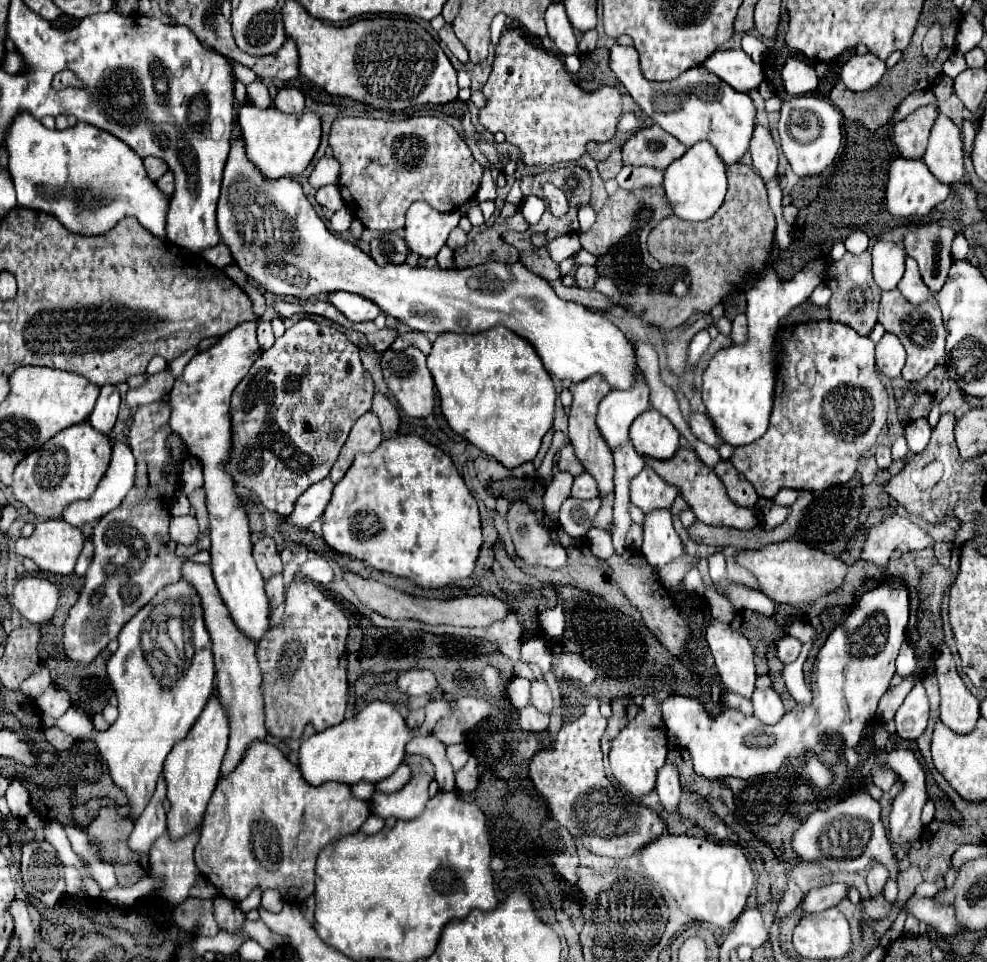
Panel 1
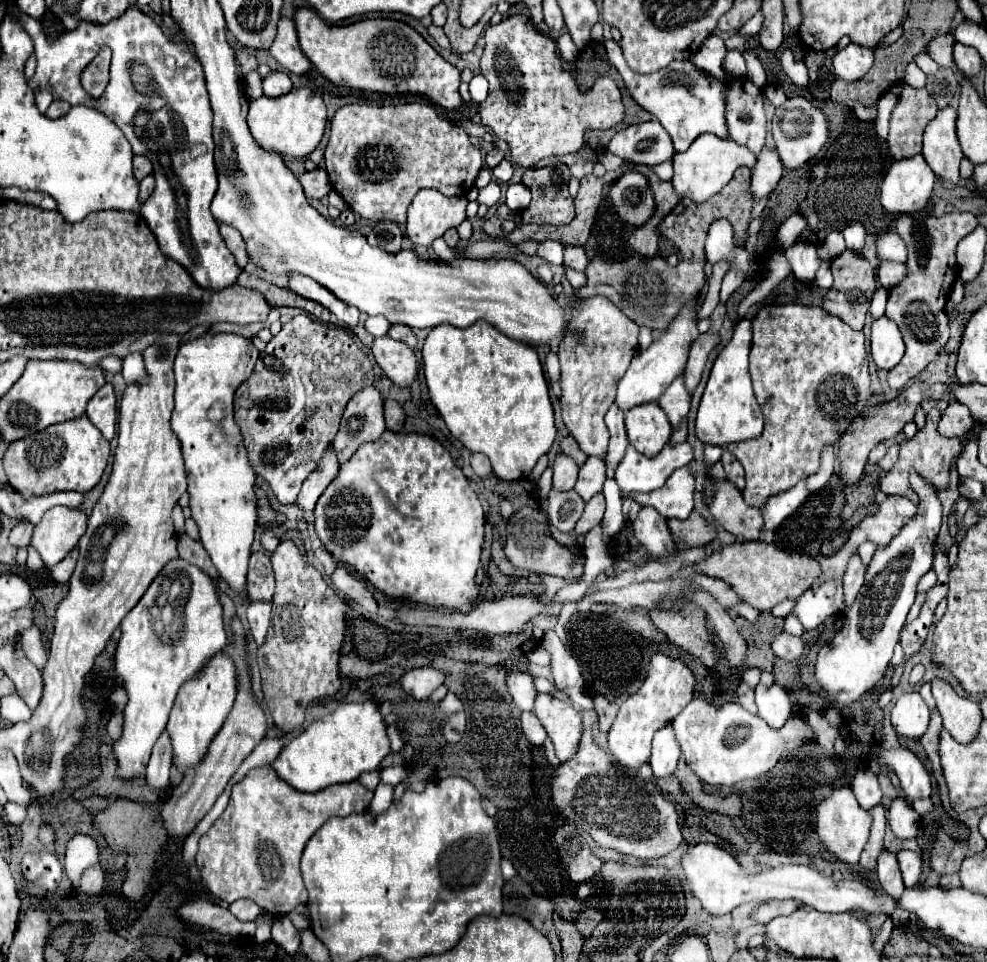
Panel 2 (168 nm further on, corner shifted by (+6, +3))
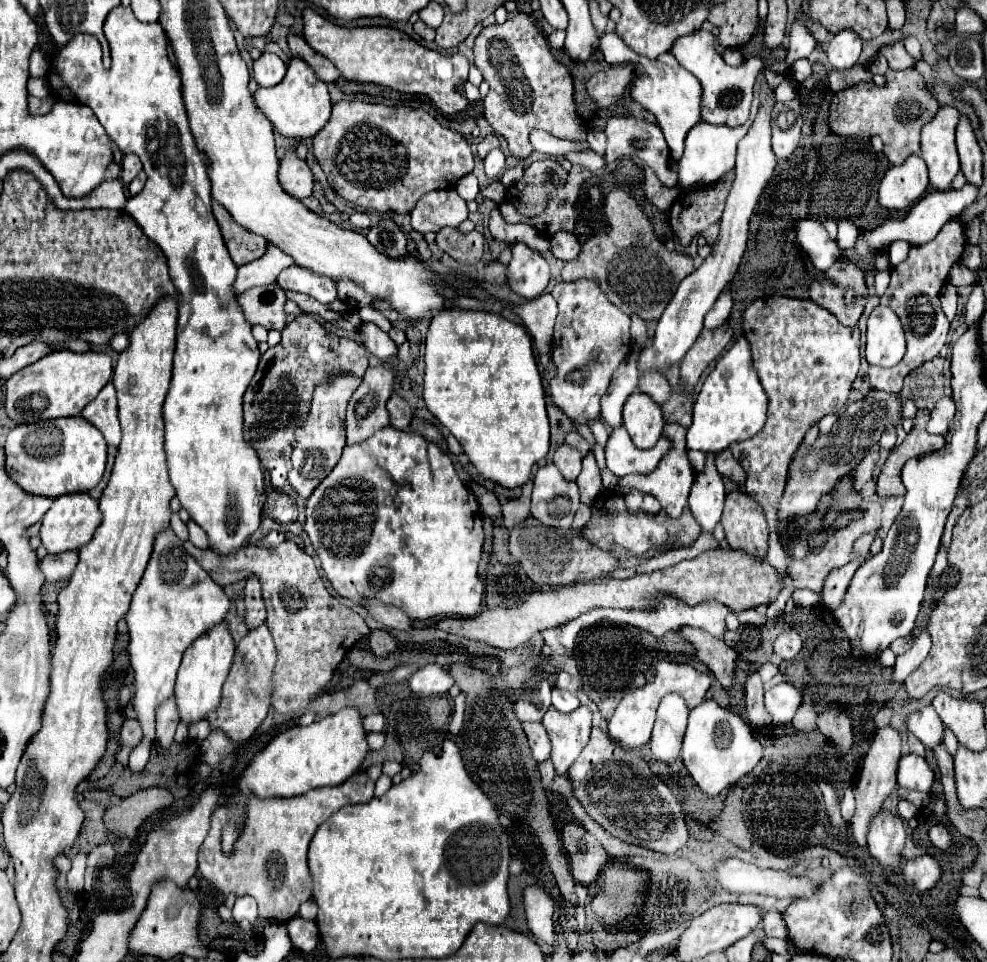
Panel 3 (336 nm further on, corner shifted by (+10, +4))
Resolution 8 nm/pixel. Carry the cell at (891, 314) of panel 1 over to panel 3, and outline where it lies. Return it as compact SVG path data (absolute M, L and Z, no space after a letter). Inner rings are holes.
M951 220L941 228L941 232L937 234L935 240L931 240L923 246L911 246L907 260L891 270L891 284L885 290L885 294L881 296L881 304L891 306L895 310L895 314L899 316L905 336L907 336L907 352L905 352L903 360L893 368L869 366L871 388L901 396L903 378L911 370L921 366L923 362L933 360L945 346L947 332L949 332L949 320L945 318L945 314L941 310L939 292L941 292L943 284L947 282L951 264L961 258L965 246L967 246L965 228L957 220Z

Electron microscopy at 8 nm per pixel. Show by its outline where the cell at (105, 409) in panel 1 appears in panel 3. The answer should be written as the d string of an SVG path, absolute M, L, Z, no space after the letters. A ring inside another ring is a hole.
M111 382L97 394L95 400L91 400L83 408L81 416L101 430L109 446L117 446L121 442L121 428L117 418L117 396L115 396L115 386Z

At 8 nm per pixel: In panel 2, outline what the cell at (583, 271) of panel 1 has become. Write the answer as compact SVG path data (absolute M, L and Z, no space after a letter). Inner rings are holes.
M565 247L565 267L571 267L575 271L585 271L587 263L589 259L583 247Z

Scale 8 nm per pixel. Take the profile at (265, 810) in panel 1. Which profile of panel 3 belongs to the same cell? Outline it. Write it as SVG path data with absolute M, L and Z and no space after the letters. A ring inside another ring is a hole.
M355 772L355 776L339 786L309 790L297 798L251 798L247 806L247 826L231 856L223 856L221 852L221 828L227 816L227 810L221 806L211 820L211 832L201 844L199 872L207 882L217 886L223 896L229 896L231 892L237 896L253 896L259 904L261 918L287 922L299 914L299 906L313 894L307 848L315 830L339 808L369 802L373 798L373 788L375 782L365 772Z

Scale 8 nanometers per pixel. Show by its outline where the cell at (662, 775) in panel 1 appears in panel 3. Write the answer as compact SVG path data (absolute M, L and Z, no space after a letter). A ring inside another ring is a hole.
M667 694L659 708L657 708L657 720L651 736L651 754L653 758L673 764L673 760L681 754L681 742L687 728L687 716L689 706L679 694Z

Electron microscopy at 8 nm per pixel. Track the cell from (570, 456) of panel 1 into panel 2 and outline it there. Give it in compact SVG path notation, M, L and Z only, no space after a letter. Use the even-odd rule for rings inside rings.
M567 435L563 441L561 441L561 453L565 453L565 455L569 455L569 457L573 457L575 459L575 463L581 467L585 461L587 461L587 457L585 457L585 453L577 447L577 443L575 443L575 439L571 437L571 435Z

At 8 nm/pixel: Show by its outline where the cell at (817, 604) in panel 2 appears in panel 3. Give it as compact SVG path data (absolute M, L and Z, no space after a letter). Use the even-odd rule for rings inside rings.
M849 562L847 566L839 568L839 570L833 570L829 576L827 576L827 582L825 582L825 588L821 592L823 596L823 606L829 608L829 610L835 610L855 574L855 570L861 566L861 562Z

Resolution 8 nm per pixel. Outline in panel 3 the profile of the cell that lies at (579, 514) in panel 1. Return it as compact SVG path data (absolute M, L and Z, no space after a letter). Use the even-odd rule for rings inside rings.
M555 464L539 468L531 494L531 516L545 526L571 528L579 508L579 490L575 482L567 482Z

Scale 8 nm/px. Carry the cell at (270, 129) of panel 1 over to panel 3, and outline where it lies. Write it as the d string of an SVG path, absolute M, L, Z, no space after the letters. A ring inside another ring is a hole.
M291 58L287 64L287 74L281 80L281 84L271 88L259 88L255 92L255 104L263 110L263 114L271 120L271 124L291 140L307 140L313 138L315 132L319 132L329 116L331 116L331 100L327 84L317 78L317 74L299 58Z

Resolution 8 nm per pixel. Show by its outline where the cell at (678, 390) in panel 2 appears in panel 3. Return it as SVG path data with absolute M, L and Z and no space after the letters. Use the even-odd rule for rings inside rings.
M643 372L643 376L639 376L639 390L649 394L657 404L663 404L671 394L671 386L659 372Z

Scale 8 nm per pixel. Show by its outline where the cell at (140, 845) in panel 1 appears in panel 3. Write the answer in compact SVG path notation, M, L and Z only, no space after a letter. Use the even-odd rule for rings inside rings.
M175 696L167 698L163 704L157 706L157 742L161 744L161 748L169 748L173 744L173 736L175 736L175 728L179 724L179 708L175 702Z

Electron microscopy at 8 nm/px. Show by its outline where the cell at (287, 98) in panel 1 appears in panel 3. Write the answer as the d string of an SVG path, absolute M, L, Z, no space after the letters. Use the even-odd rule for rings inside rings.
M263 52L255 64L253 64L253 78L259 82L259 86L275 86L285 78L287 64L271 52Z

